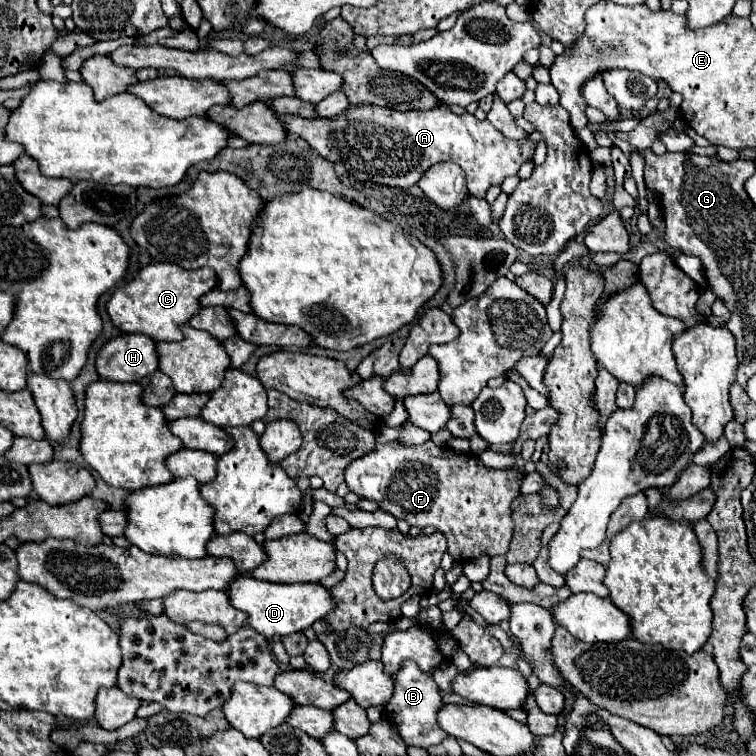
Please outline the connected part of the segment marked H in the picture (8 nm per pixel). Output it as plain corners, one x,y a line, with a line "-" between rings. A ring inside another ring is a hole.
121,334
107,340
95,360
97,374
111,382
139,382
157,366
155,342
145,334

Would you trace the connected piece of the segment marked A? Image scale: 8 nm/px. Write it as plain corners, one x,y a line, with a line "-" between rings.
371,104
349,106
345,114
337,118
297,118
277,116
289,134
301,136
317,154
333,164
345,166
345,170
357,180
377,182
385,186
409,188
439,162
455,162
467,176
469,194
485,198
491,186
503,184
507,176
515,176
523,162
533,158
537,142
511,140
503,136
487,120
477,120
473,114
453,114
449,106
439,104
431,110
407,110
397,112
393,108
379,108

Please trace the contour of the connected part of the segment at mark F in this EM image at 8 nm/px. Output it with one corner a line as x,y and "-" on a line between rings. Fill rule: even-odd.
397,442
377,444
375,450
351,462
345,470
345,484
363,500
373,500
381,510
389,512
397,520
409,522
409,526
433,526
447,538
447,552
457,564
463,564
481,554
503,556
509,550
513,520
511,502
519,496
521,474
517,470
493,470
483,466
477,456
459,454
451,448
439,448
433,442
421,446
403,446

